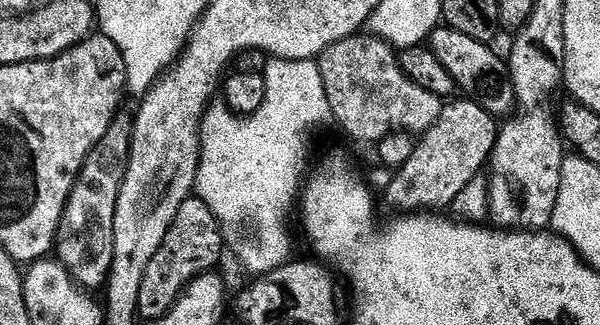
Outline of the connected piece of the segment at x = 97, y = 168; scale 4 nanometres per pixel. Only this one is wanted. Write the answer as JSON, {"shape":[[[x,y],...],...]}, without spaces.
{"shape":[[[118,113],[107,134],[89,152],[57,232],[56,259],[70,273],[76,285],[89,292],[102,289],[108,283],[109,272],[113,268],[115,210],[130,162],[133,124],[130,113]]]}

